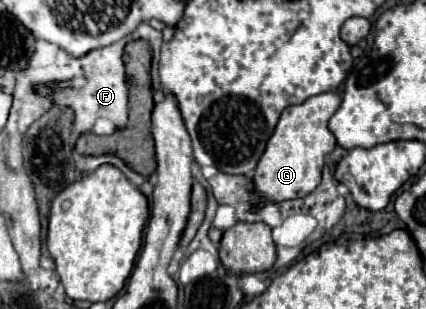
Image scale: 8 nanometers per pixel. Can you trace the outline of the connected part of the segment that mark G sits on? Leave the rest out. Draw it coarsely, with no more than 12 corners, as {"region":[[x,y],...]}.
{"region":[[329,93],[287,107],[251,177],[259,203],[301,199],[337,145]]}

